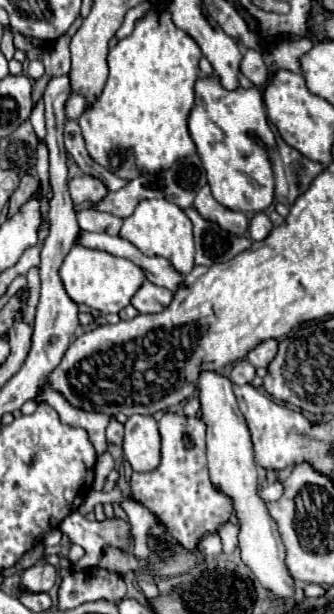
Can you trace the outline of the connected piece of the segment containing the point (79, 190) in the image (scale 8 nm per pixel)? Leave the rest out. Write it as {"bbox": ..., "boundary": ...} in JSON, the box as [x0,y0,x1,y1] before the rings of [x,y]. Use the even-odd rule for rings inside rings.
{"bbox":[70,176,108,204],"boundary":[[[80,176],[70,180],[70,194],[74,204],[82,204],[82,202],[100,202],[106,194],[108,188],[104,186],[102,180],[94,178],[94,176]]]}

